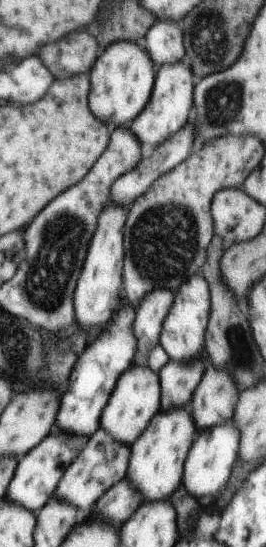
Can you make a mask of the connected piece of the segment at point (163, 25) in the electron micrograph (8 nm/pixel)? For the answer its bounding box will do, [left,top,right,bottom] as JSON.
[140,19,186,69]

